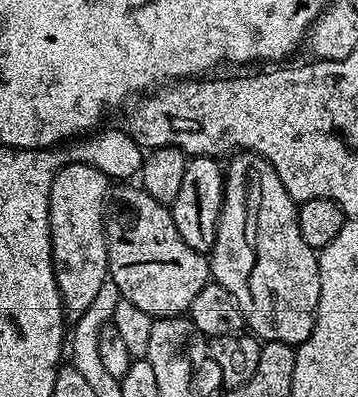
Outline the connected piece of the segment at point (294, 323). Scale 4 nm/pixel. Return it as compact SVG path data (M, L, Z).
M238 151L231 159L234 160L224 167L226 188L222 212L218 218L214 247L208 252L213 282L232 293L236 305L242 310L245 326L259 340L291 345L303 343L314 328L314 314L320 301L320 269L315 248L300 237L298 204L288 189L284 189L284 181L280 181L276 169L272 169L264 157L252 151Z

